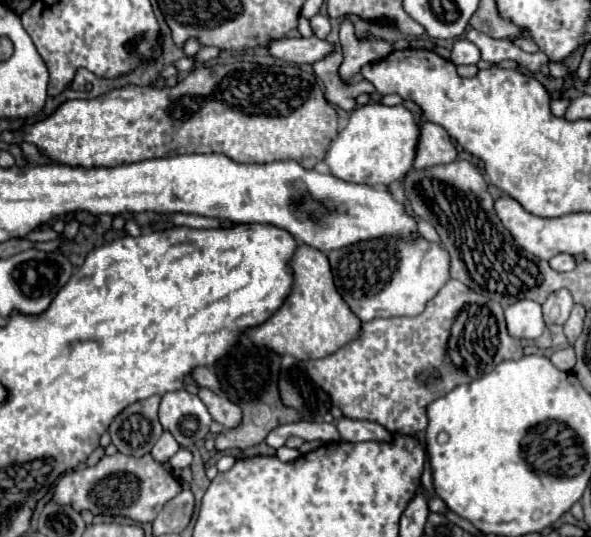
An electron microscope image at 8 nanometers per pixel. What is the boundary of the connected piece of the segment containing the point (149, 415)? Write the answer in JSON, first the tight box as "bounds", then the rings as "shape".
{"bounds":[109,396,163,456],"shape":[[[151,396],[127,406],[109,426],[111,440],[121,454],[143,456],[151,452],[163,428],[157,418],[161,396]]]}

